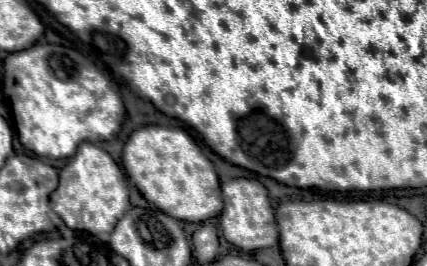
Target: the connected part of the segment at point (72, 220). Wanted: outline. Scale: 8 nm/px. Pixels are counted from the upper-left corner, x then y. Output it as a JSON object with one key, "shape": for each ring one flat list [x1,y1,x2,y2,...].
{"shape":[[81,143,77,155,59,173,59,187,49,197,51,209,65,221,69,229,93,235,111,233,115,223,129,209,127,179,111,155,93,143]]}

